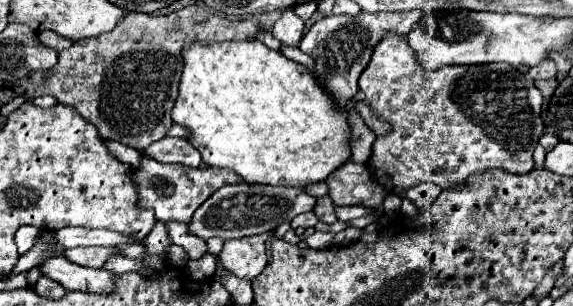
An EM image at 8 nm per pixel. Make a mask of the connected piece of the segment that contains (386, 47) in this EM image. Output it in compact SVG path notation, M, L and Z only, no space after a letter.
M388 31L378 41L358 85L366 105L390 125L388 133L376 137L368 159L368 171L388 193L402 197L410 187L424 181L434 181L442 189L456 187L456 183L462 183L468 175L484 169L504 169L524 175L534 167L532 151L544 129L540 119L542 93L514 67L504 63L468 67L446 65L436 71L426 71L416 51L408 45L406 35Z

